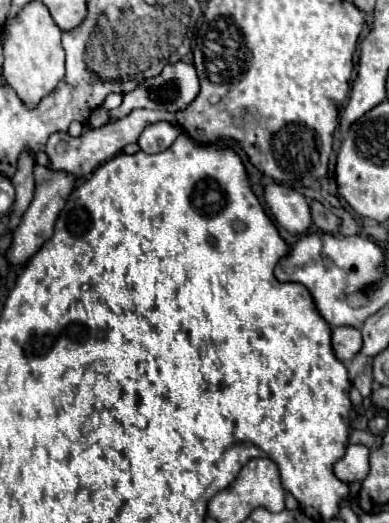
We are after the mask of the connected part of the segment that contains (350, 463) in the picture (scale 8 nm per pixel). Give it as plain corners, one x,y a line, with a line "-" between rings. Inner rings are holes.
347,445
345,457
335,465
335,475
347,483
363,481
369,471
369,449
365,445

